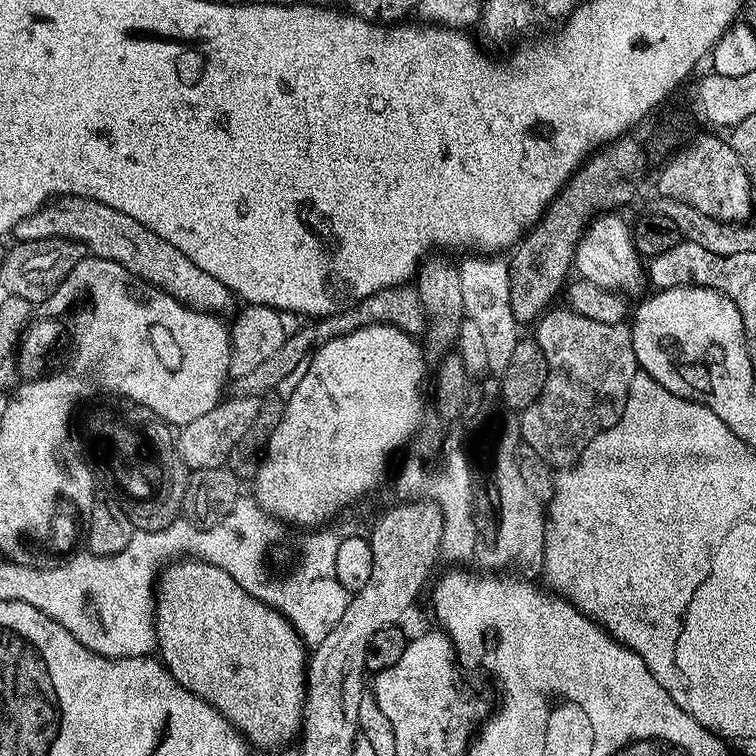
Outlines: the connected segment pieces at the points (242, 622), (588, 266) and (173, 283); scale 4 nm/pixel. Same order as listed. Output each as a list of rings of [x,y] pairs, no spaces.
[[[181,558],[169,563],[161,571],[155,590],[156,647],[159,659],[172,677],[182,686],[186,686],[186,690],[190,690],[190,694],[202,698],[211,708],[217,708],[238,729],[249,745],[256,747],[257,744],[260,748],[273,748],[273,750],[279,749],[281,746],[291,745],[292,738],[299,737],[302,732],[306,697],[306,645],[294,630],[292,623],[277,608],[271,608],[269,604],[265,604],[258,597],[246,594],[246,590],[242,590],[242,586],[238,586],[238,582],[234,582],[234,578],[230,578],[230,574],[226,574],[226,570],[208,564],[205,560]]]
[[[612,210],[595,217],[585,228],[584,237],[576,247],[574,268],[579,279],[588,280],[594,286],[602,286],[611,292],[629,294],[646,284],[646,268],[632,241],[632,228]]]
[[[85,196],[55,197],[34,210],[34,214],[22,218],[22,222],[13,226],[10,236],[16,242],[34,242],[55,236],[77,240],[91,255],[118,262],[118,266],[122,266],[138,279],[145,280],[147,284],[153,284],[158,290],[170,294],[185,308],[213,314],[233,311],[232,291],[222,286],[218,278],[213,278],[211,274],[206,274],[206,270],[194,266],[194,262],[190,262],[190,258],[186,258],[186,254],[178,250],[178,246],[170,246],[166,238],[162,238],[154,230],[146,230],[146,226],[142,226],[142,222],[134,222],[130,214],[122,214],[122,210],[114,210],[114,206],[106,206],[97,200]]]

